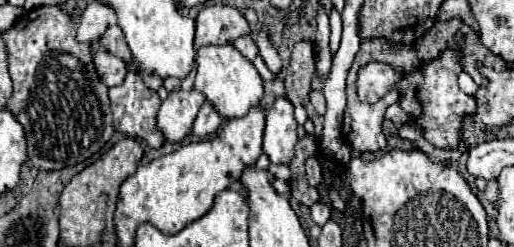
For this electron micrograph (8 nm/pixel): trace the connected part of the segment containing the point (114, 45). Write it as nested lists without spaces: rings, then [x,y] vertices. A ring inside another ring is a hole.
[[[118,25],[110,27],[110,29],[106,31],[106,35],[102,37],[100,43],[102,43],[112,55],[122,57],[126,63],[132,63],[132,61],[134,61],[134,57],[132,57],[132,53],[130,53],[130,47],[128,47],[126,41],[124,41],[124,33],[120,31]]]

